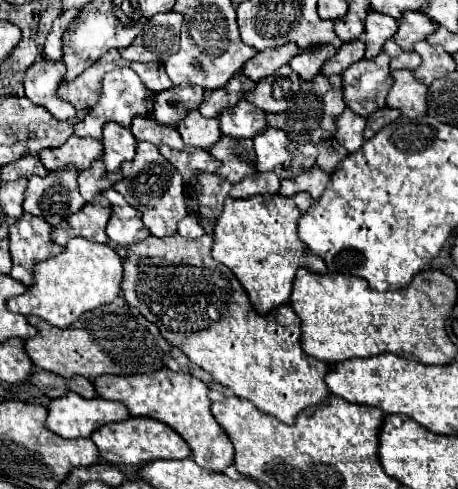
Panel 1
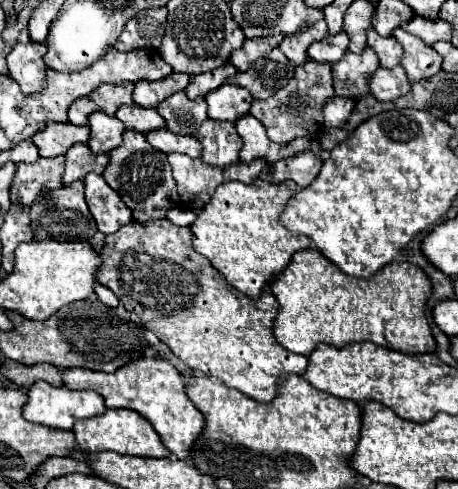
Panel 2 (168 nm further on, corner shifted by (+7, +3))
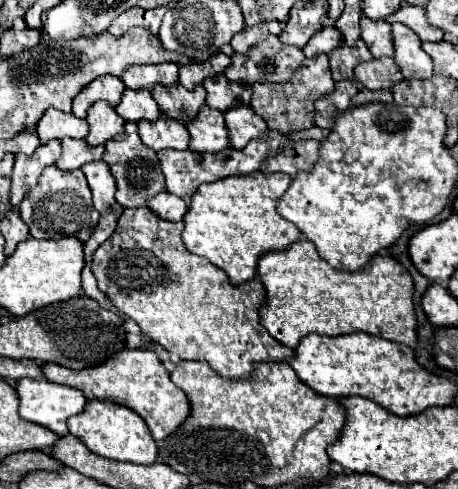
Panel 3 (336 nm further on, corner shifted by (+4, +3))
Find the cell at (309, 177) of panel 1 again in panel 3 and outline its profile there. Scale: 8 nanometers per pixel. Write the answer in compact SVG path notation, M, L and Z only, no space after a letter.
M306 141L306 143L294 143L292 147L282 149L276 157L266 161L262 165L262 173L270 175L276 171L284 171L288 175L298 175L300 171L312 171L312 167L318 161L318 141Z

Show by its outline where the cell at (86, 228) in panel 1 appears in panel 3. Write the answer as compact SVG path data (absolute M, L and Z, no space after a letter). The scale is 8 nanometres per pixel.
M46 167L38 179L38 185L32 187L24 201L20 203L20 217L30 227L30 235L36 239L60 239L76 237L82 243L90 239L98 225L98 211L92 205L90 189L86 177L80 169L62 171L58 167Z

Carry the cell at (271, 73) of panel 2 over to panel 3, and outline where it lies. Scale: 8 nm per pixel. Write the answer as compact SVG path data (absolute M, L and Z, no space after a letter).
M270 35L266 41L256 43L246 55L234 53L232 65L224 71L228 81L252 83L284 83L304 61L304 53L292 45L284 45L278 37Z

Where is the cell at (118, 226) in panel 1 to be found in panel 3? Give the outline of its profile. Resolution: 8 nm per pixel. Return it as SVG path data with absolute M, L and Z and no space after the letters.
M92 161L92 163L84 165L82 171L92 189L92 201L94 201L96 211L100 215L108 213L108 209L112 209L112 205L116 203L116 199L114 199L116 181L114 181L108 165L104 161Z

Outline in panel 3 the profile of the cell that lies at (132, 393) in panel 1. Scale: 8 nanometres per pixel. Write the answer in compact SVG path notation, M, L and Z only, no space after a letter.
M124 349L122 353L110 357L106 363L82 371L72 371L64 369L62 365L48 363L44 363L42 369L48 381L80 389L88 399L110 401L136 411L146 421L154 441L164 441L164 437L168 437L168 433L174 433L176 427L184 423L184 417L188 417L190 413L188 397L182 393L180 387L172 383L170 373L156 357L156 353L148 349Z

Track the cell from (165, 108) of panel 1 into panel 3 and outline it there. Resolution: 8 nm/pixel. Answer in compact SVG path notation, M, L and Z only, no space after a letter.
M172 63L162 65L134 65L122 77L128 89L152 89L154 85L172 87L178 83L178 67Z

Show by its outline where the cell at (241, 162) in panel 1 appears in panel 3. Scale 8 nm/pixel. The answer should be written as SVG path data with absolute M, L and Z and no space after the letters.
M204 105L200 115L188 123L190 133L190 151L194 153L220 153L230 147L228 127L224 125L224 115L218 109Z

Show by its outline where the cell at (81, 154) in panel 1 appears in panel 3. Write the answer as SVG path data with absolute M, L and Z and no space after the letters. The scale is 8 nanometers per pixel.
M48 109L42 119L36 125L36 133L40 137L40 143L48 143L50 139L84 139L88 135L88 121L78 119L72 113L62 113L56 109Z

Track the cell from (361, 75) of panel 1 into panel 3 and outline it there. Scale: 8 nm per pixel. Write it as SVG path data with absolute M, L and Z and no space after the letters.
M358 41L356 47L342 45L334 53L330 53L330 69L332 69L334 81L336 83L344 81L344 79L356 81L354 79L354 67L358 63L364 63L370 59L372 59L372 53L368 53L368 47L364 45L364 41Z

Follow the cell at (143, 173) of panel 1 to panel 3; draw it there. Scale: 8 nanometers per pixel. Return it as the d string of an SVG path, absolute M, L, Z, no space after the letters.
M126 123L124 125L124 133L116 135L112 141L106 143L106 153L104 153L104 161L110 167L110 173L116 179L118 191L116 191L116 201L120 205L124 205L124 209L136 209L136 207L146 207L148 201L158 195L164 193L164 175L160 173L160 161L156 161L156 151L148 149L138 135L136 123Z

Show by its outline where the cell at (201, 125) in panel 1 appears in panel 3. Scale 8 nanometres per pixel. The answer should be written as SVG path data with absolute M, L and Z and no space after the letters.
M156 85L152 89L152 95L154 95L158 107L162 109L162 113L166 113L168 117L172 117L174 121L180 121L184 125L188 125L192 119L196 119L196 115L200 113L200 107L206 103L204 87L196 87L194 91L188 91L182 85L176 85L172 89L164 89L164 87Z

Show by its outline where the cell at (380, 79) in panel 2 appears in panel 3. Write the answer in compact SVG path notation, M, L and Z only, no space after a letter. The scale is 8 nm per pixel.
M388 57L360 63L354 71L356 71L356 79L370 91L392 89L398 81L402 81L402 73L396 61Z

